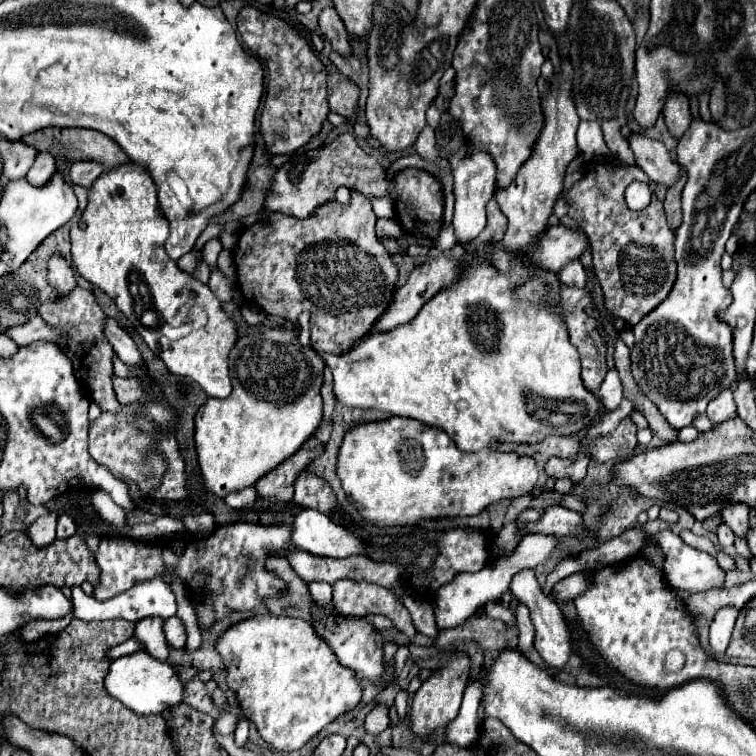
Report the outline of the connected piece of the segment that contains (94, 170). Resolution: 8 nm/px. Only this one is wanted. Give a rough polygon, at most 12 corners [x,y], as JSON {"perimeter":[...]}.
{"perimeter":[[79,161],[69,169],[73,185],[91,189],[103,173],[95,161]]}

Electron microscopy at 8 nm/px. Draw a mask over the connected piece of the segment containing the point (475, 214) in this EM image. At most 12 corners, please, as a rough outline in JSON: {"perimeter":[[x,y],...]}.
{"perimeter":[[477,147],[447,155],[461,247],[485,229],[495,165]]}

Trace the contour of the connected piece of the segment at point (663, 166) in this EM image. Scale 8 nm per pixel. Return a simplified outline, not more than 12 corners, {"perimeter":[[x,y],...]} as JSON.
{"perimeter":[[645,133],[627,141],[649,179],[667,187],[679,165],[661,141]]}

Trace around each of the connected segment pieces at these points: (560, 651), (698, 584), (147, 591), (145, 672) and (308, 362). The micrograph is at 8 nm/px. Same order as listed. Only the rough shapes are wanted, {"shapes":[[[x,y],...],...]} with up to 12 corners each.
{"shapes":[[[533,569],[509,589],[531,611],[535,649],[563,669],[571,633],[557,603],[541,591]],[[673,531],[651,537],[665,551],[663,573],[693,593],[723,589],[725,571]],[[161,579],[97,601],[71,587],[81,621],[173,617],[175,595]],[[145,651],[115,659],[107,695],[137,715],[181,703],[167,661]],[[243,335],[195,415],[205,493],[253,487],[323,419],[323,359]]]}

